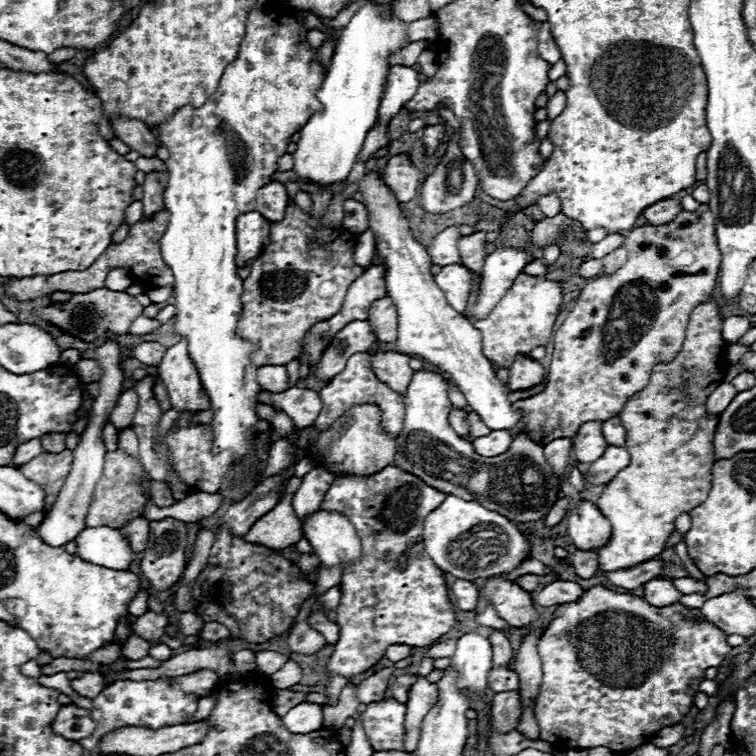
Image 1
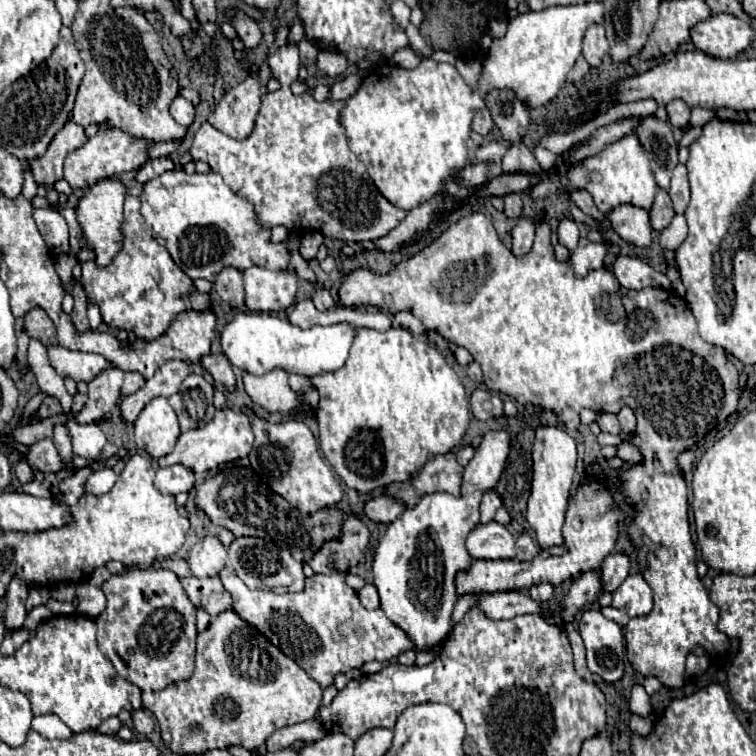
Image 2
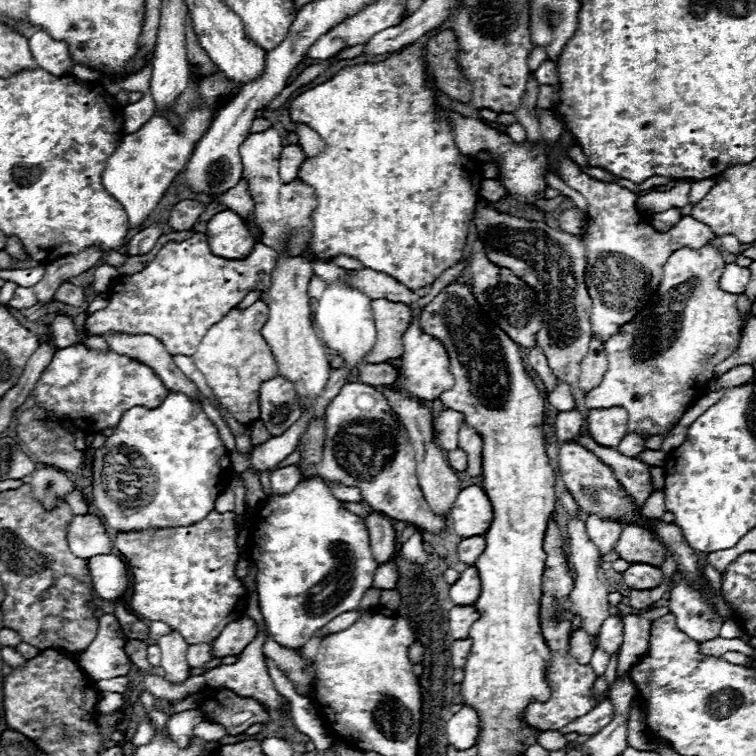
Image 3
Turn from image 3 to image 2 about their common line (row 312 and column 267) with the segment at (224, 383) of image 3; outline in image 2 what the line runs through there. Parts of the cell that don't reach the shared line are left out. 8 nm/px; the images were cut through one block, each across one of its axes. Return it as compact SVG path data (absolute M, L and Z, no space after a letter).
M170 170L146 182L140 196L140 214L148 232L162 244L178 268L192 280L216 280L222 268L234 266L244 270L262 266L268 270L286 270L290 254L284 242L272 242L270 230L260 226L252 202L236 196L222 180L220 174L186 174L184 170Z

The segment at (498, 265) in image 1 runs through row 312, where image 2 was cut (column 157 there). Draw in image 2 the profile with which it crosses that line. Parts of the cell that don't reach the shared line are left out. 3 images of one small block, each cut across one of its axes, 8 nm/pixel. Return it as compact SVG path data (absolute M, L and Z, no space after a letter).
M182 464L158 468L154 484L162 494L190 492L194 488L194 472L190 468L184 468Z

